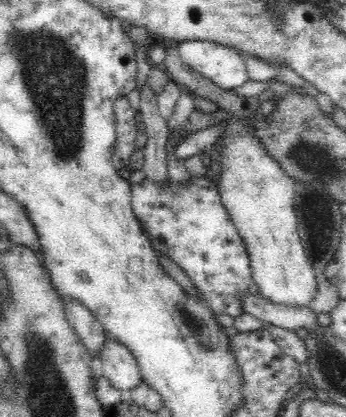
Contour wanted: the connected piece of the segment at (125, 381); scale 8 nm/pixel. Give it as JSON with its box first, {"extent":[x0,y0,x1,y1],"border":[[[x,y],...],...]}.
{"extent":[98,335,143,396],"border":[[[106,335],[106,340],[99,348],[98,359],[102,368],[100,375],[106,377],[125,396],[143,381],[132,351],[110,335]]]}

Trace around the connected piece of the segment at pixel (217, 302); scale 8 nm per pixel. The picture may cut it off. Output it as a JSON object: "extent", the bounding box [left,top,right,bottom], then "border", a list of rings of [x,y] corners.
{"extent":[131,177,253,318],"border":[[[194,177],[188,186],[170,182],[168,187],[168,184],[160,186],[152,180],[144,179],[140,183],[131,184],[131,207],[140,228],[149,238],[151,247],[159,250],[159,254],[168,256],[186,272],[194,287],[200,292],[200,301],[206,303],[212,313],[226,314],[232,318],[244,313],[240,296],[248,294],[248,288],[253,281],[250,258],[235,224],[221,201],[214,181],[205,177]]]}

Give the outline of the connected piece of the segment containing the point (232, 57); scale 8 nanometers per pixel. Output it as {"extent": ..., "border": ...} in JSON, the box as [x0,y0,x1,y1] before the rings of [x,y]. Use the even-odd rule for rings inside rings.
{"extent":[176,40,249,90],"border":[[[194,40],[182,41],[176,49],[188,66],[224,90],[238,88],[249,80],[243,55],[232,47]]]}

